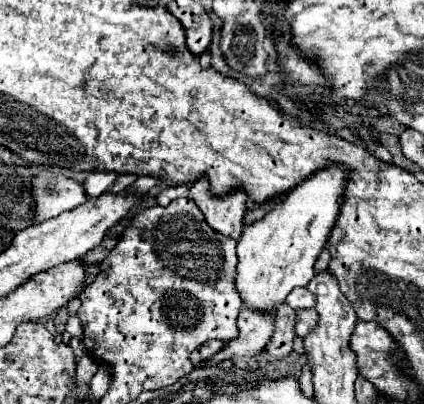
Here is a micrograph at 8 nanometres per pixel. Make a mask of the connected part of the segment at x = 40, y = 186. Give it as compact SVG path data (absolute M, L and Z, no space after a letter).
M33 178L35 198L35 222L43 222L59 216L65 210L73 210L87 200L85 190L71 178Z

